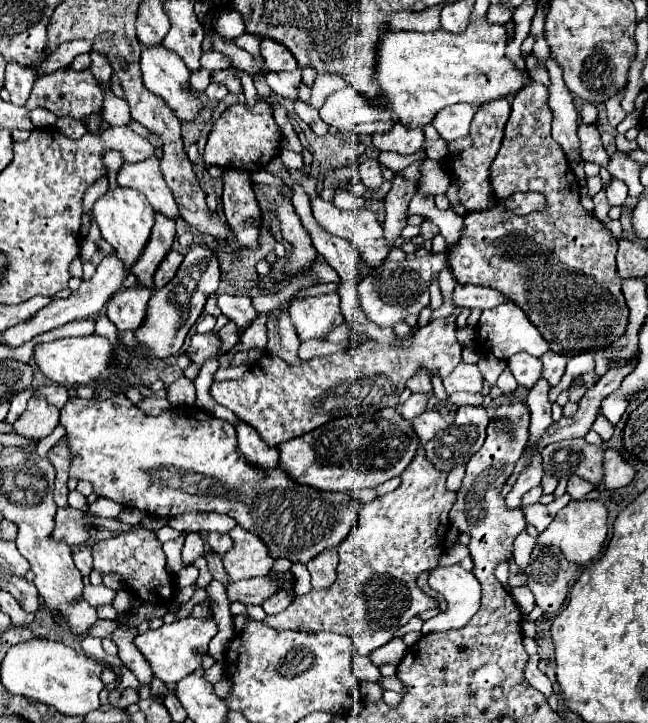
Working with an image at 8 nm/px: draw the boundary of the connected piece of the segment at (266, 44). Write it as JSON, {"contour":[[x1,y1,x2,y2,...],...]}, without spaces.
{"contour":[[262,39,260,43,260,55,266,63,266,71,294,71,298,69,298,63,292,59,292,53,276,43,276,41,270,41,270,39]]}

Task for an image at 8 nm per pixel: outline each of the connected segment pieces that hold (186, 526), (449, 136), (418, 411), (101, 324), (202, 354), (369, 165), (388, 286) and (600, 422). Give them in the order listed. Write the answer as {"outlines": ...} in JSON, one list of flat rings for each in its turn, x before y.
{"outlines":[[[184,513,184,515,176,515,168,519,168,525,178,529,178,531,220,531,220,533,228,533,236,521,228,515,216,515,216,513]],[[450,105,434,117,432,125,436,127,438,135,446,143,450,143,450,141,456,141,456,139,468,135,474,113,476,113,474,105]],[[412,393,412,395,408,397,408,401,400,407,402,415,404,415,406,419,414,419,414,417,422,415,422,413,426,411,426,405,428,405,428,401,430,401,432,395,434,395,434,393,430,393,430,395,426,395,426,393]],[[100,313,98,317,96,317,96,333,98,335,102,335,102,337,106,337,106,339,110,339,112,343,116,343,116,345,120,345,118,343,118,337,116,337,116,325,112,325,112,321,108,321,108,317,104,315,104,313]],[[210,331,206,335,194,333,190,339,190,345,186,349,186,355,190,357,190,361,202,365,208,357,218,353,218,347,220,347,220,337,216,331]],[[364,161,358,165,358,175,368,189,378,189,383,183,382,169,378,161]],[[432,253,430,257,408,257,404,261,388,261,376,267,358,283,358,299,370,321,392,327,408,315,418,315,430,303,430,277,446,267,446,253]],[[600,413,598,417,596,417,596,421,594,421,594,427,592,427,598,435,600,435,600,439,602,441,608,441,610,437,612,437,612,433,614,433,614,427,608,423,608,419]]]}

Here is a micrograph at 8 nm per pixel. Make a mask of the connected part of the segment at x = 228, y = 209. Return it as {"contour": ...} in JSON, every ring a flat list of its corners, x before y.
{"contour":[[228,169,222,193,224,213,240,245,256,249,260,233,260,207,252,191,250,173]]}

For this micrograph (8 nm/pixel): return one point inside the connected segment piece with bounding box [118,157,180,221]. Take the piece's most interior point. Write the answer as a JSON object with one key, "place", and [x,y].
{"place":[145,176]}

